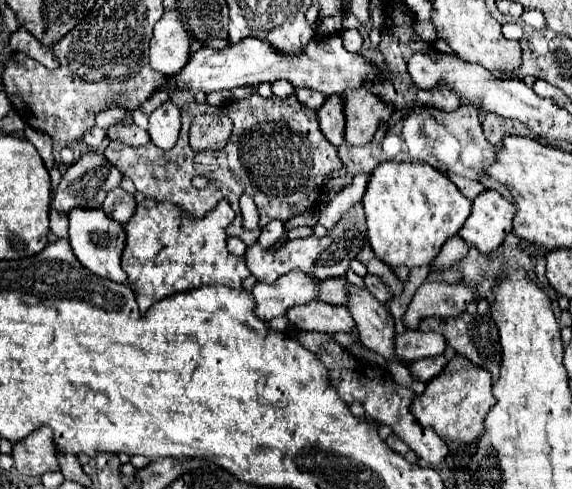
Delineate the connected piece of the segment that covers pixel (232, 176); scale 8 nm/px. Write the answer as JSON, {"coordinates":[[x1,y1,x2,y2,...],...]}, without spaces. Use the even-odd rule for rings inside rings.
{"coordinates":[[256,91,248,99,230,101,220,107,194,101,186,103,182,107,182,129,178,143,168,151,156,147,154,143,130,147,110,141,104,155,122,171,122,175,134,181,136,189,146,199,170,201,182,207,192,217,202,217,206,215,206,209,214,209,216,203,228,199,228,203,236,211,236,219,226,227,226,233,230,237,240,237,246,245,254,245,256,237,254,231,242,227,238,203,242,195,250,195,254,199,260,215,260,227,264,227,272,219,288,221,294,215,318,209,324,179,334,169,342,167,338,149,330,147,322,131,318,131,318,119,312,109,302,107,296,95,290,95,286,99,272,95,264,99],[198,113,216,113,232,119,234,129,222,151,194,151,190,147,190,127],[194,175,206,175,214,179,214,183,206,189,196,189,190,183]]}

